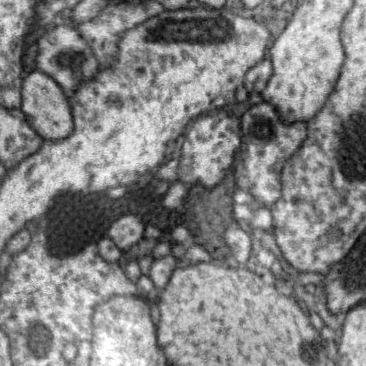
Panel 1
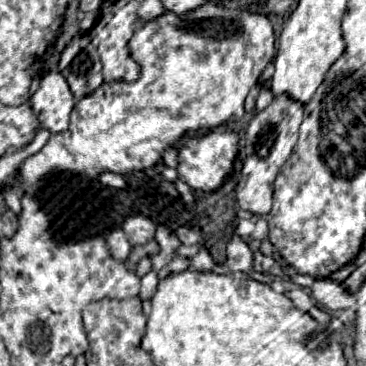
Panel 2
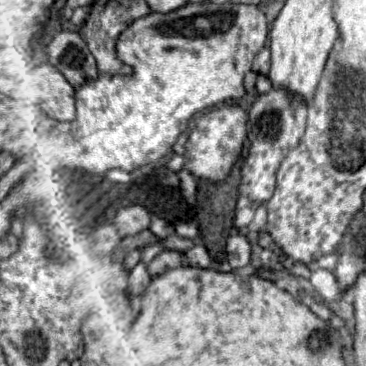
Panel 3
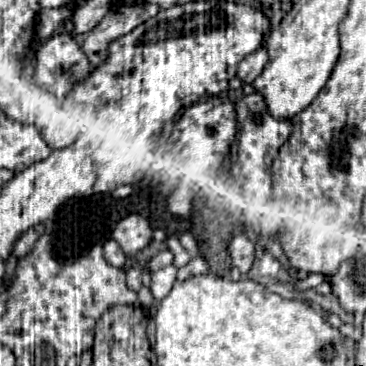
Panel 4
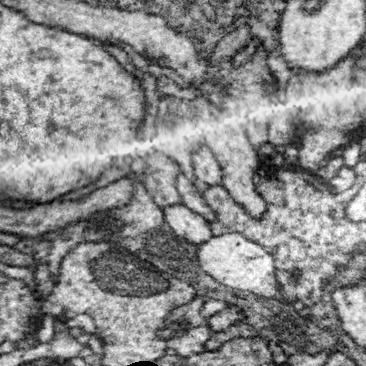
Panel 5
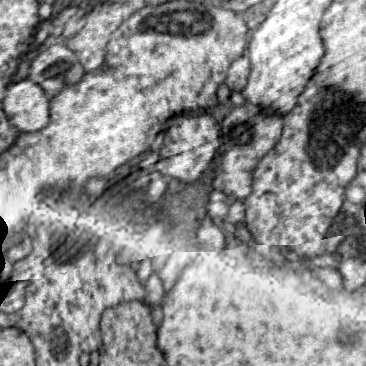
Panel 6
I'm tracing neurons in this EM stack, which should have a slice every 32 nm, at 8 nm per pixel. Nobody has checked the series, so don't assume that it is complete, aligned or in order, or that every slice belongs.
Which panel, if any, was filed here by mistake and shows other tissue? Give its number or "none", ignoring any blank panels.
5

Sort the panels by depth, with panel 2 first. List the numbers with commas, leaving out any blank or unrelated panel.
2, 3, 6, 1, 4

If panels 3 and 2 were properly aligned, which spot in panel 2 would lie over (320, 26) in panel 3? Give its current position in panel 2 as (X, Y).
(326, 44)

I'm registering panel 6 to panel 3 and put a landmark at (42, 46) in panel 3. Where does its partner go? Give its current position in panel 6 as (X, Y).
(27, 64)

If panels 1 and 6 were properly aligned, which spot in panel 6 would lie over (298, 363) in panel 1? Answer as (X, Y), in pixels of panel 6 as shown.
(335, 351)

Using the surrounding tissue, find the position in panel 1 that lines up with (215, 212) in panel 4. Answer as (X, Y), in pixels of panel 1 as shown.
(203, 211)

